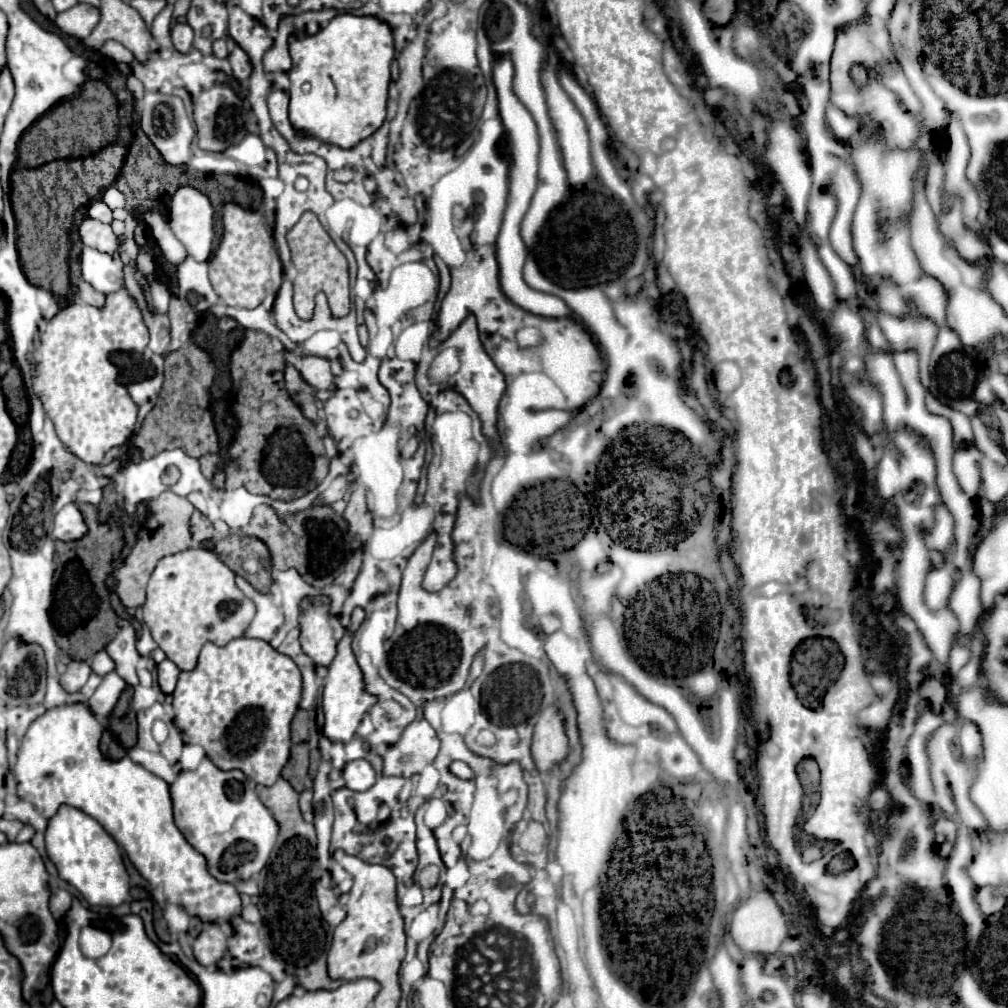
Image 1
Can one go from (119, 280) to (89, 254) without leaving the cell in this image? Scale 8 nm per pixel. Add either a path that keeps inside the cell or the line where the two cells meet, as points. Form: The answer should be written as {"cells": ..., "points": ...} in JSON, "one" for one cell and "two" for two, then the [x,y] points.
{"cells":"one","points":[[107,266]]}

